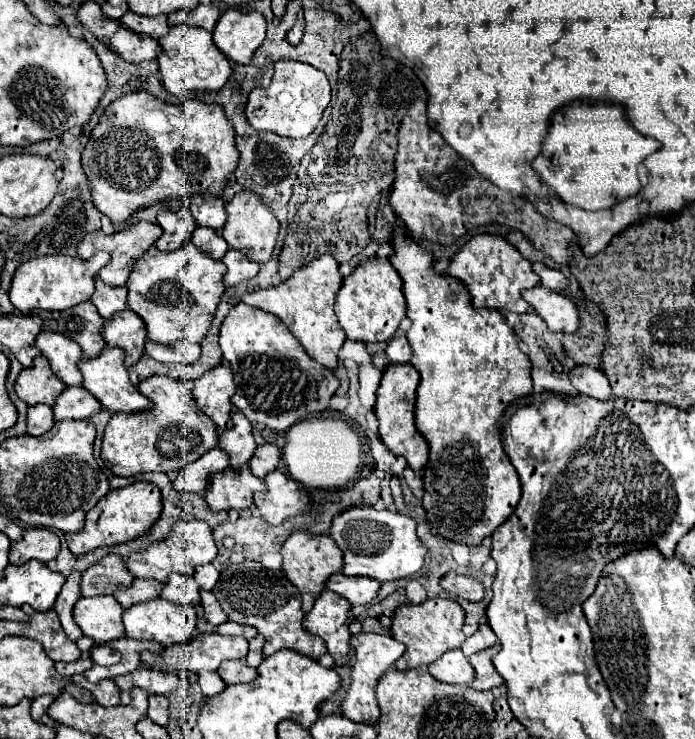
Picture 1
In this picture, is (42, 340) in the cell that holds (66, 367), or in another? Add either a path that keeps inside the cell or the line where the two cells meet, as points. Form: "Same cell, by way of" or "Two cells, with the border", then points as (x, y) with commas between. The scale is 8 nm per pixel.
Same cell, by way of (53, 354)

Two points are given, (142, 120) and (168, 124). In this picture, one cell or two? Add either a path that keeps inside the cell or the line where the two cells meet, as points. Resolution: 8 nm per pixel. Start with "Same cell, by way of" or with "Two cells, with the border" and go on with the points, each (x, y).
Same cell, by way of (155, 125)

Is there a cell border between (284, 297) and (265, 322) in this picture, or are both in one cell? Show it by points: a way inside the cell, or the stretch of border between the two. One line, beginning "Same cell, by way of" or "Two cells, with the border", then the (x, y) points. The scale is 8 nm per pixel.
Two cells, with the border (240, 301), (279, 317), (282, 323), (286, 324), (290, 333), (302, 344), (306, 353), (314, 361), (321, 363), (324, 367), (328, 367), (329, 370)

